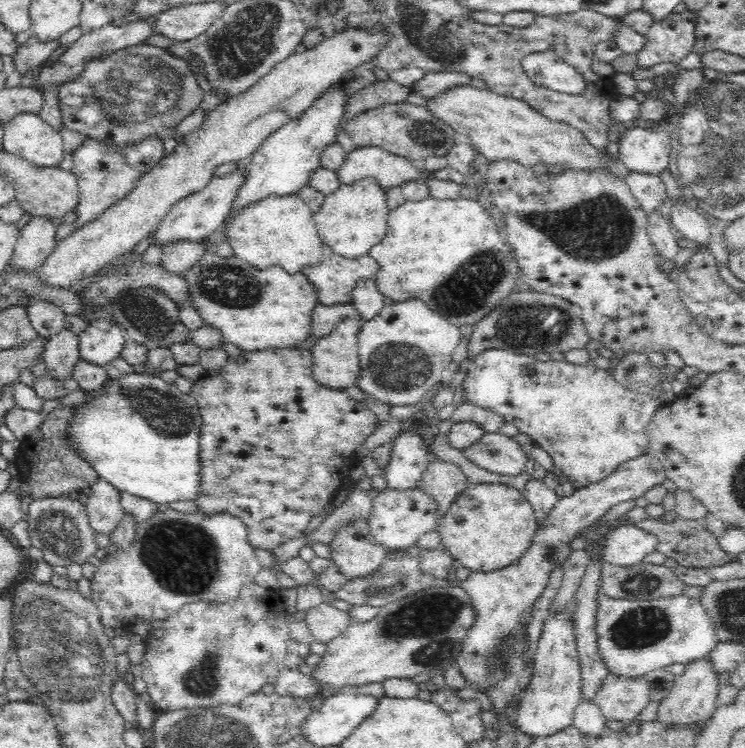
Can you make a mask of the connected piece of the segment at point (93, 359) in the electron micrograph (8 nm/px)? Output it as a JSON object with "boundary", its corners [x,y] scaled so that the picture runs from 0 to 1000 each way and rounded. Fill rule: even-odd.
{"boundary":[[[134,425],[118,432],[118,439],[107,447],[106,455],[109,481],[142,489],[161,477],[170,447],[153,426]]]}

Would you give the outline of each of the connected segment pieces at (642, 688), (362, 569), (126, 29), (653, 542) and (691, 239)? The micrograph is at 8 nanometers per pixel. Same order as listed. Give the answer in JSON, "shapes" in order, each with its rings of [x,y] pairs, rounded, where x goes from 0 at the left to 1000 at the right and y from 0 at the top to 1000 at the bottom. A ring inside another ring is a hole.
{"shapes":[[[[817,900],[795,937],[813,963],[840,967],[851,963],[870,944],[872,918],[862,904],[840,906]]],[[[485,693],[459,703],[443,731],[444,747],[468,777],[489,773],[513,759],[522,737],[502,722],[495,697]]],[[[191,24],[187,28],[176,28],[161,35],[145,32],[113,43],[99,59],[94,60],[94,64],[81,78],[75,82],[64,80],[64,83],[56,87],[55,98],[50,104],[52,115],[48,118],[58,123],[64,114],[75,114],[75,119],[79,120],[82,112],[86,112],[89,108],[98,108],[111,95],[115,82],[162,68],[164,64],[180,63],[184,59],[193,57],[193,53],[201,51],[201,48],[207,48],[207,45],[209,45],[207,29],[203,25],[195,27]]],[[[832,701],[815,713],[808,749],[827,757],[848,757],[881,738],[883,718],[847,701]]],[[[906,267],[901,278],[901,302],[910,307],[918,318],[918,325],[933,330],[952,326],[953,301],[936,279],[925,278],[914,267]]]]}

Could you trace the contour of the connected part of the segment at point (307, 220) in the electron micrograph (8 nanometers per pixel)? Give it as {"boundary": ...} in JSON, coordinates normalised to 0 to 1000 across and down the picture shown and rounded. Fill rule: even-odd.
{"boundary":[[[399,258],[389,262],[362,259],[360,265],[330,275],[319,289],[307,289],[301,313],[317,344],[346,361],[377,356],[395,366],[405,358],[432,350],[432,326],[419,281]]]}

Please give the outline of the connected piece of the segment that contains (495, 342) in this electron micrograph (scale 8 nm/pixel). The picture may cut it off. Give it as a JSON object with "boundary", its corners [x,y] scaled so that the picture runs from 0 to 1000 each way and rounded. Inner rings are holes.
{"boundary":[[[725,389],[687,390],[674,406],[636,434],[630,453],[628,480],[632,485],[646,471],[663,465],[694,472],[719,475],[723,471],[762,471],[787,467],[793,451],[781,429],[781,412],[765,402]]]}

